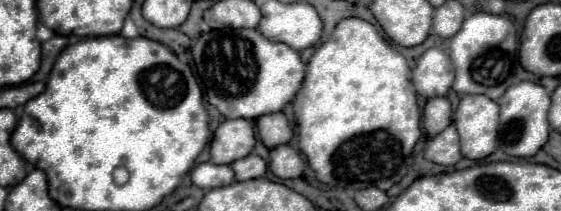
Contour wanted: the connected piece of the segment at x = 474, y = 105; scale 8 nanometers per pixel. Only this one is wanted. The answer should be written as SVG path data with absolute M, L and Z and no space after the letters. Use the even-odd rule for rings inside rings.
M484 94L462 96L454 112L454 126L460 134L462 154L472 160L486 158L496 150L498 104Z

